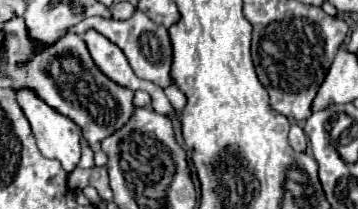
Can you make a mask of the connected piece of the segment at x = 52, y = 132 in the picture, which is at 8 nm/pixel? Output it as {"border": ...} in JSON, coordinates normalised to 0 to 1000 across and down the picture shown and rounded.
{"border":[[[50,431],[45,469],[50,469],[50,498],[61,507],[61,526],[89,603],[89,632],[95,632],[112,727],[128,756],[162,766],[173,785],[173,804],[196,833],[218,794],[218,766],[223,766],[223,612],[196,565],[156,545],[156,526],[145,526],[134,498],[112,488],[112,469],[101,469],[101,450],[89,450],[89,431]]]}

